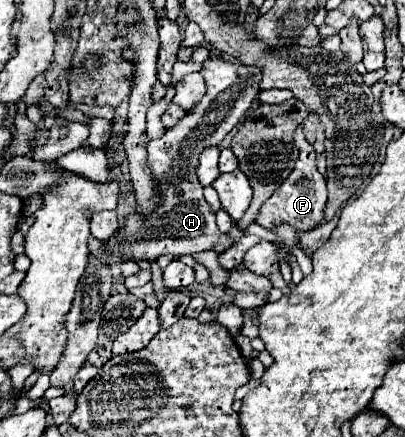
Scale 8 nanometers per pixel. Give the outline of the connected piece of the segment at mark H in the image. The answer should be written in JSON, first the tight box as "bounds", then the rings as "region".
{"bounds":[106,55,260,259],"region":[[[210,55],[204,61],[202,75],[206,79],[206,95],[202,97],[200,105],[186,113],[186,117],[172,129],[164,133],[164,137],[150,141],[150,157],[148,163],[156,175],[160,185],[158,193],[162,197],[160,205],[150,217],[142,217],[138,213],[128,215],[128,223],[124,229],[116,231],[110,241],[106,241],[110,251],[118,251],[120,257],[136,257],[156,259],[160,255],[172,253],[174,257],[192,255],[198,251],[216,251],[224,253],[236,241],[230,239],[226,233],[220,233],[216,227],[216,217],[210,211],[210,205],[202,197],[202,185],[196,181],[196,161],[204,147],[218,145],[240,121],[240,117],[248,111],[254,97],[258,95],[260,87],[260,71],[240,65],[240,61],[232,63],[224,57]]]}

